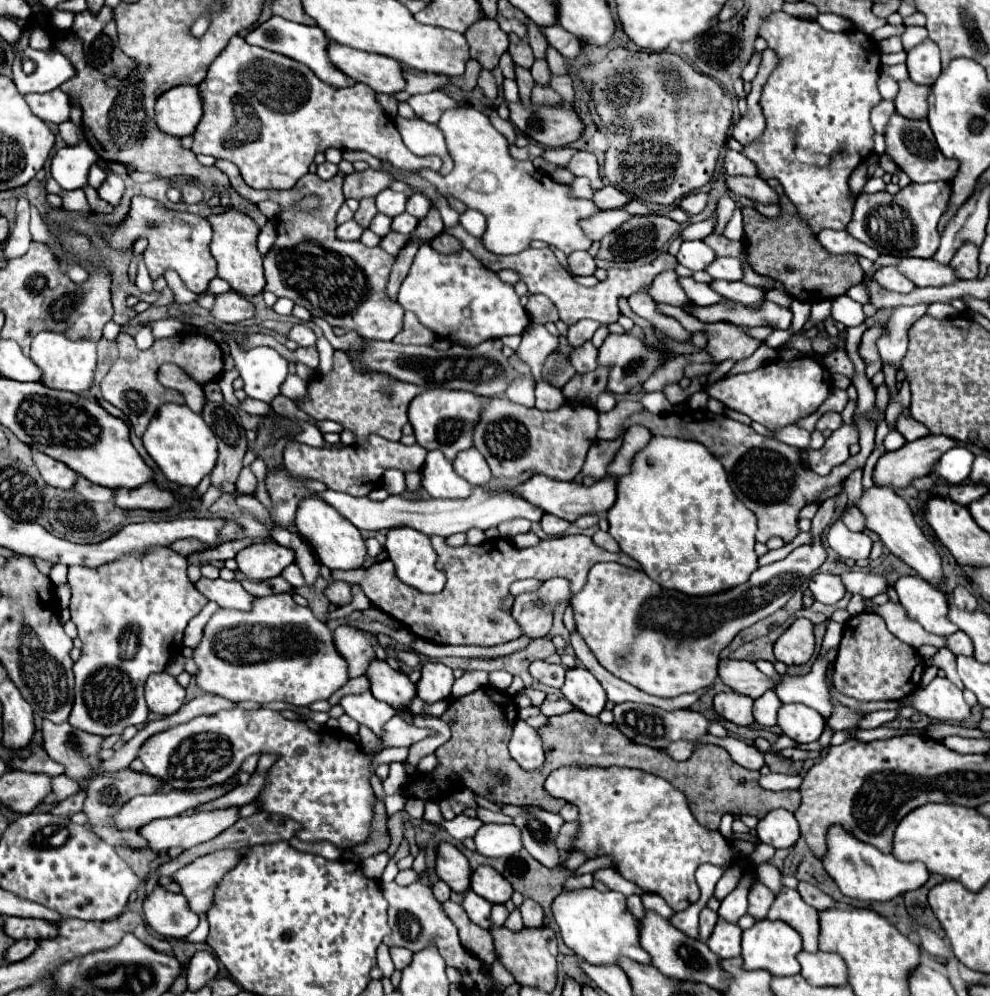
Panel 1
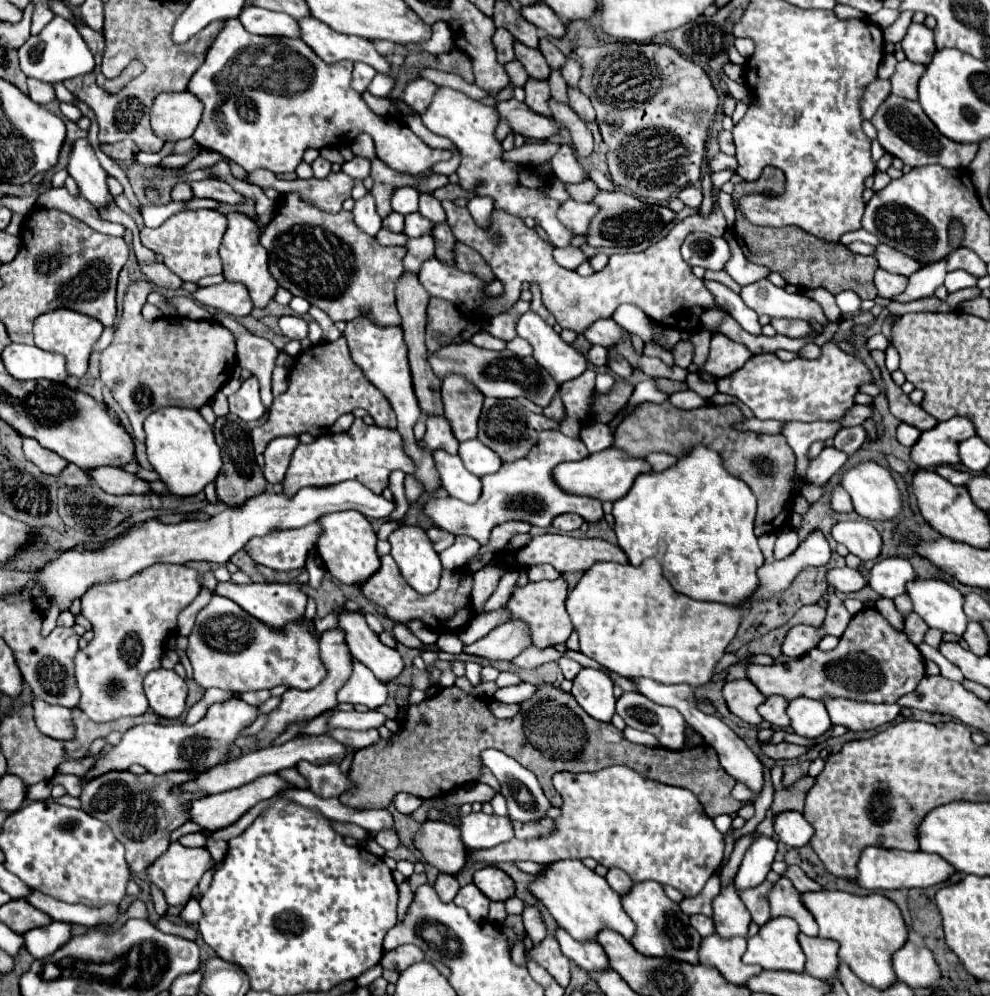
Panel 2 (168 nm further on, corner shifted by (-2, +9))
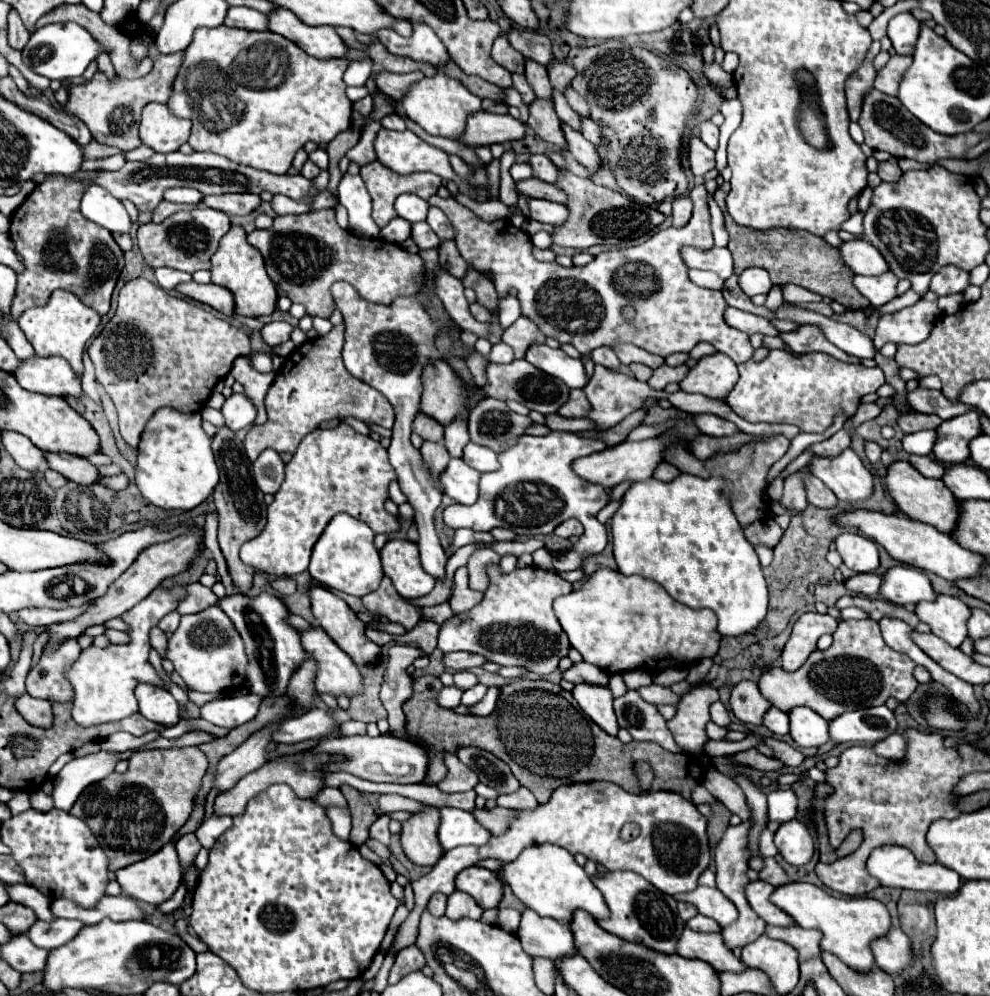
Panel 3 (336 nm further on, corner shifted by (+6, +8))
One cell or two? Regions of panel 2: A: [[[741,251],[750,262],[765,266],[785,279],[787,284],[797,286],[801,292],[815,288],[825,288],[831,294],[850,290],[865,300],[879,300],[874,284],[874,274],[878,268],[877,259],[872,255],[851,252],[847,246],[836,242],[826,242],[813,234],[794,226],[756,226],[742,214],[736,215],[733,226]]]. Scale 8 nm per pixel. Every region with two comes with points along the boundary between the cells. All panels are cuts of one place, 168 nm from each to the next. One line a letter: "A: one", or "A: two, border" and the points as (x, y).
A: one

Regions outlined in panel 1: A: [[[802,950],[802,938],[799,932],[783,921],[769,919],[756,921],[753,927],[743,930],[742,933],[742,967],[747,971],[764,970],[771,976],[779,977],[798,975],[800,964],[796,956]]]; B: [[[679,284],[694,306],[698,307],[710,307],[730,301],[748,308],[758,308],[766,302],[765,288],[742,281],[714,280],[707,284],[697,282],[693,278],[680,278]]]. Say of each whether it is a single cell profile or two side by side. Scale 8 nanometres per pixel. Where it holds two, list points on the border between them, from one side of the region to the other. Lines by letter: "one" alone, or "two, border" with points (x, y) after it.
A: one
B: two, border (710, 283), (717, 292), (729, 300)

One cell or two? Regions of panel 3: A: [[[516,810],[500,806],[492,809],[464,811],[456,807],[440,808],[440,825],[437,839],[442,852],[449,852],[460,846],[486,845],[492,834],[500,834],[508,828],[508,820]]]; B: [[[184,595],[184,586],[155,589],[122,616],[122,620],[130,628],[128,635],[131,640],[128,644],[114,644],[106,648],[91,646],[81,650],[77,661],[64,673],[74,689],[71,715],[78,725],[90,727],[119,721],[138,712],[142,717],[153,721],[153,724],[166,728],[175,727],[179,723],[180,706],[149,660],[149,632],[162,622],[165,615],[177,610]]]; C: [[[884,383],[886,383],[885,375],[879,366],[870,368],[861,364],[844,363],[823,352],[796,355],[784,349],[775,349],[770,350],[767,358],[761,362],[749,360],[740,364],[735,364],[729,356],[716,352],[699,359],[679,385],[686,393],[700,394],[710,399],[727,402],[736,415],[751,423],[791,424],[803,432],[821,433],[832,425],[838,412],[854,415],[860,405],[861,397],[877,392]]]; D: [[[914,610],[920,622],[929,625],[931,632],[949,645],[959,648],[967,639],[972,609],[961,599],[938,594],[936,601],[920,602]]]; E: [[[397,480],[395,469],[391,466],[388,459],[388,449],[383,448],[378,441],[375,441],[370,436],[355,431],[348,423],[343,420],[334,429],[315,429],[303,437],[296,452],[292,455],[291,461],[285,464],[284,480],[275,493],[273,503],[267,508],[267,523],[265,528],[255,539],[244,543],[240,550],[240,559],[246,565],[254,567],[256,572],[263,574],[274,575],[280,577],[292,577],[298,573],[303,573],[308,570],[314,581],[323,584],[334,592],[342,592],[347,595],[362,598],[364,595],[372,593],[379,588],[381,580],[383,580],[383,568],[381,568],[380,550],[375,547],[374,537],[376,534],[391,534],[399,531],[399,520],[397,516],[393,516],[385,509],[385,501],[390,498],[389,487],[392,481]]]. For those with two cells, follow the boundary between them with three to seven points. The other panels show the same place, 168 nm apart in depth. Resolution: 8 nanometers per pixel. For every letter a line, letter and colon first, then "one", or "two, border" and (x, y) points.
A: two, border (470, 812), (475, 820), (491, 834)
B: two, border (166, 688), (158, 687), (152, 683), (141, 682), (133, 691), (138, 711)
C: two, border (738, 364), (738, 378), (728, 392), (726, 401)
D: one
E: two, border (376, 533), (363, 520), (344, 512), (338, 513), (312, 546), (308, 569)

